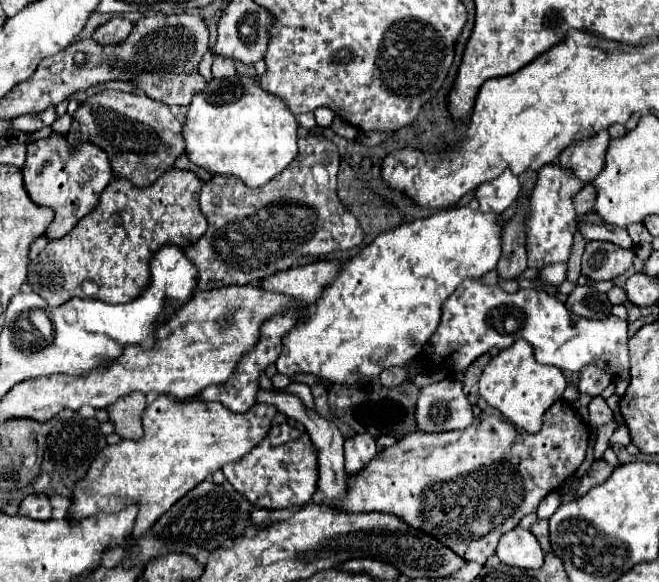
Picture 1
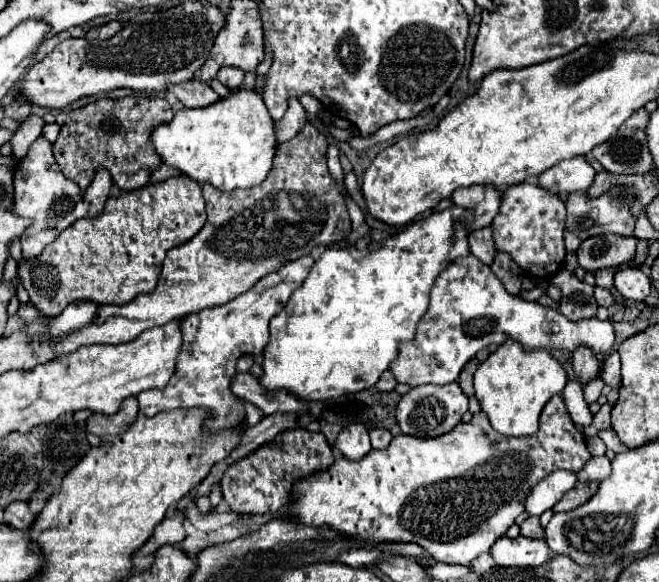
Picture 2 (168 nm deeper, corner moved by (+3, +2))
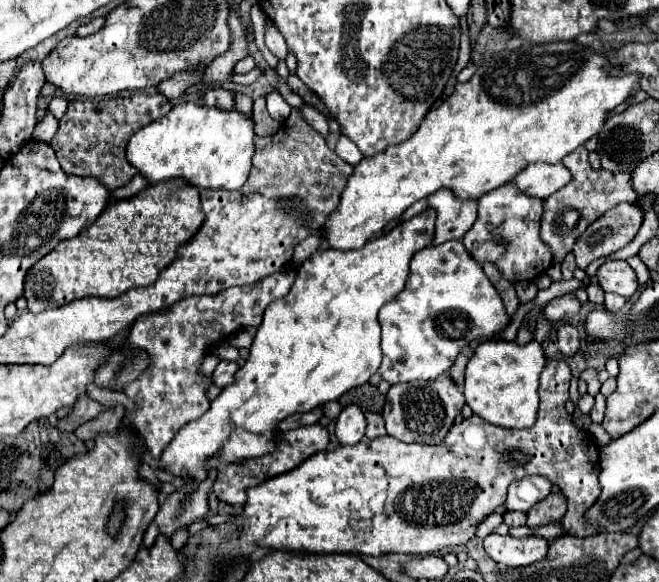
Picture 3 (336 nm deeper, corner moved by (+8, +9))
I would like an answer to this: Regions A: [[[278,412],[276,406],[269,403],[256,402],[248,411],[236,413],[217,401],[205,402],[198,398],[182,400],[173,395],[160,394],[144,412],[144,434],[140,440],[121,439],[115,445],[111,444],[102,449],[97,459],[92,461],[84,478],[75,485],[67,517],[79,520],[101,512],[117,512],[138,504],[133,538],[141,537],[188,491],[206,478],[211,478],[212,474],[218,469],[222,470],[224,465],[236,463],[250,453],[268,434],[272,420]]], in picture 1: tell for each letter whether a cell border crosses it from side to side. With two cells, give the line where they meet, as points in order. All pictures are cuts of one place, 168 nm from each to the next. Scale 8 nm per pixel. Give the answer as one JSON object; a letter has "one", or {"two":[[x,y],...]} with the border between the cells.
{"A":"one"}

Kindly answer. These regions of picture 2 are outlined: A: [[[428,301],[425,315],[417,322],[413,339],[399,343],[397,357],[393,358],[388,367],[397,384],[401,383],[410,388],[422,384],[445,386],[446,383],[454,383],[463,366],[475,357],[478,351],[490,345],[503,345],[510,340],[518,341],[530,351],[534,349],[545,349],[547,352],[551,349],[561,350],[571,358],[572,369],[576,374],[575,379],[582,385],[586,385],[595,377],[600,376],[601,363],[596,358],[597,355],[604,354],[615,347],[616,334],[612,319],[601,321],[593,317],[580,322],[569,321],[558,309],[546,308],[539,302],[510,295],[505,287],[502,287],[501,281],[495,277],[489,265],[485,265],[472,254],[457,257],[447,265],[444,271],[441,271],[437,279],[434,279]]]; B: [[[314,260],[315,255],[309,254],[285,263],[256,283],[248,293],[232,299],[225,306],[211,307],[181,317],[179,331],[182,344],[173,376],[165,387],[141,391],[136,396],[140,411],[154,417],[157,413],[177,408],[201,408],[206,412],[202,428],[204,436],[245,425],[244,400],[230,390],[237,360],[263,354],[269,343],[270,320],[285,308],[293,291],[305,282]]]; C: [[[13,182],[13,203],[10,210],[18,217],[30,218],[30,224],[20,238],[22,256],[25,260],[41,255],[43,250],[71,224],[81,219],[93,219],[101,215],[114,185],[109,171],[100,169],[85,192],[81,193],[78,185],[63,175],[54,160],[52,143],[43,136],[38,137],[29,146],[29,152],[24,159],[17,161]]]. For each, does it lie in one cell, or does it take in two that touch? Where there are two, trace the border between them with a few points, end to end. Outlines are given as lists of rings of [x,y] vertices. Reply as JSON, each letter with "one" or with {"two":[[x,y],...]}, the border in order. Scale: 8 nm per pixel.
{"A":{"two":[[570,355],[579,345],[588,347],[596,355]]},"B":"one","C":"one"}

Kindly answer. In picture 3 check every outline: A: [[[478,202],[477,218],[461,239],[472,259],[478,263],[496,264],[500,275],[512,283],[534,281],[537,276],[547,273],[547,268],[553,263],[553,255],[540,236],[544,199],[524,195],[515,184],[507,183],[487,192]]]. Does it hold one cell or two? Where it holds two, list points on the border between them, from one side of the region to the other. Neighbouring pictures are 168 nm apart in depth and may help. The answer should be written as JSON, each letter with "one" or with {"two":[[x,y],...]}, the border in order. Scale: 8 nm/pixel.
{"A":"one"}

